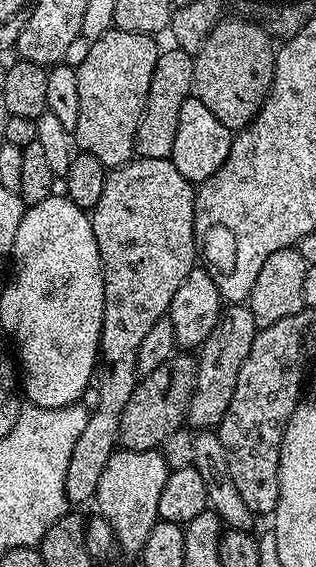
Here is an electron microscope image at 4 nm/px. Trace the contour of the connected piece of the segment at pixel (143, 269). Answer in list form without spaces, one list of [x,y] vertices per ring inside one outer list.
[[[134,158],[128,164],[114,168],[105,177],[103,195],[91,210],[95,242],[99,246],[101,268],[105,272],[105,309],[103,310],[103,326],[101,327],[101,347],[99,349],[99,410],[89,413],[89,421],[79,434],[79,442],[75,442],[75,451],[71,454],[71,463],[67,466],[67,482],[65,496],[70,505],[85,504],[94,499],[99,486],[99,478],[103,478],[103,466],[118,451],[121,415],[124,407],[131,399],[139,377],[137,374],[137,355],[143,338],[159,322],[159,318],[167,315],[171,306],[171,298],[175,298],[175,290],[183,286],[183,278],[191,274],[199,260],[197,236],[193,233],[195,226],[194,185],[189,183],[179,170],[175,170],[172,159],[160,160]]]

